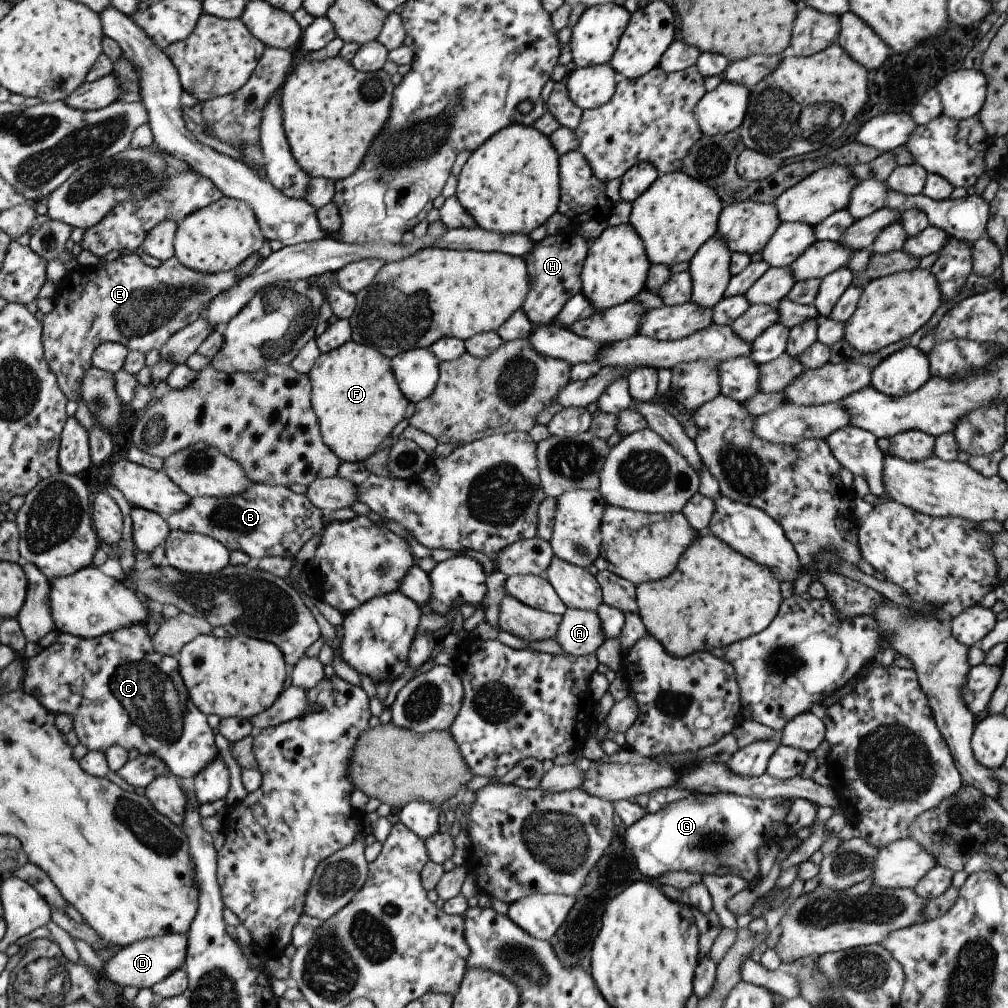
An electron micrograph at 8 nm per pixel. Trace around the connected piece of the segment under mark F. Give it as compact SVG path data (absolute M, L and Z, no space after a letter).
M349 340L329 352L319 353L308 372L310 405L317 417L320 435L325 446L338 456L340 462L359 463L376 452L377 446L403 420L408 400L397 386L390 358L372 346Z

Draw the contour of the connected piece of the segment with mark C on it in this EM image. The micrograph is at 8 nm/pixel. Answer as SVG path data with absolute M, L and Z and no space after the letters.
M131 625L92 639L61 633L55 643L28 658L21 689L39 700L46 711L69 714L73 718L72 730L78 742L88 751L104 752L113 745L126 751L135 748L141 755L160 758L169 774L193 778L220 756L213 743L214 734L205 715L189 702L187 689L179 676L178 660L153 650L145 625Z

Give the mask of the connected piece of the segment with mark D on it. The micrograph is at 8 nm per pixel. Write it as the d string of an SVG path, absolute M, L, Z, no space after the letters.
M168 934L136 940L115 950L112 957L102 961L101 973L118 989L124 986L135 986L138 989L152 987L175 969L183 966L187 948L186 936L187 934Z

